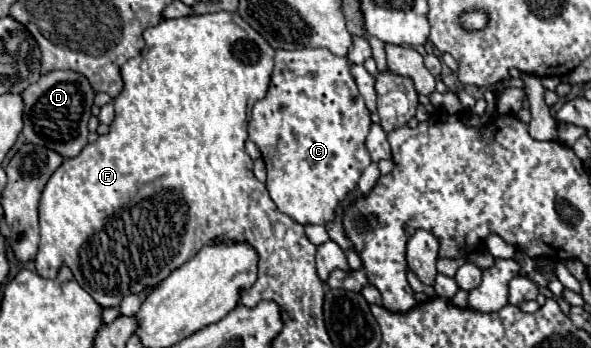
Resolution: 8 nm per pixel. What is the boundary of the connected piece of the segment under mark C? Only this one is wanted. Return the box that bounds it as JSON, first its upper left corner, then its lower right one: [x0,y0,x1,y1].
[248,47,372,225]

